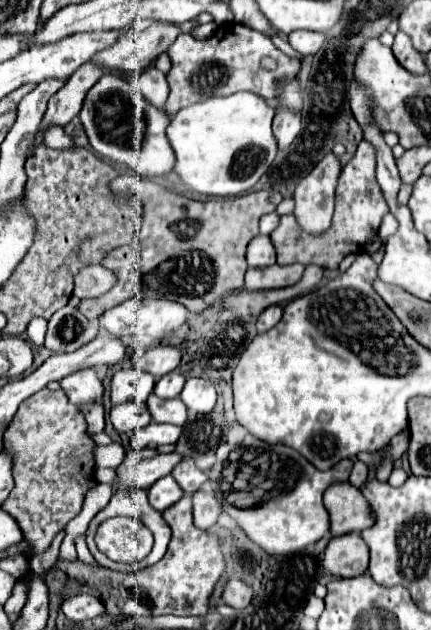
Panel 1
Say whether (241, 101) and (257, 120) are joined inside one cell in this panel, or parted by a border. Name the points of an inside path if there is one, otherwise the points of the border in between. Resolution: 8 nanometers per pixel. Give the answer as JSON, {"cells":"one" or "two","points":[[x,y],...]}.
{"cells":"one","points":[[252,112]]}

